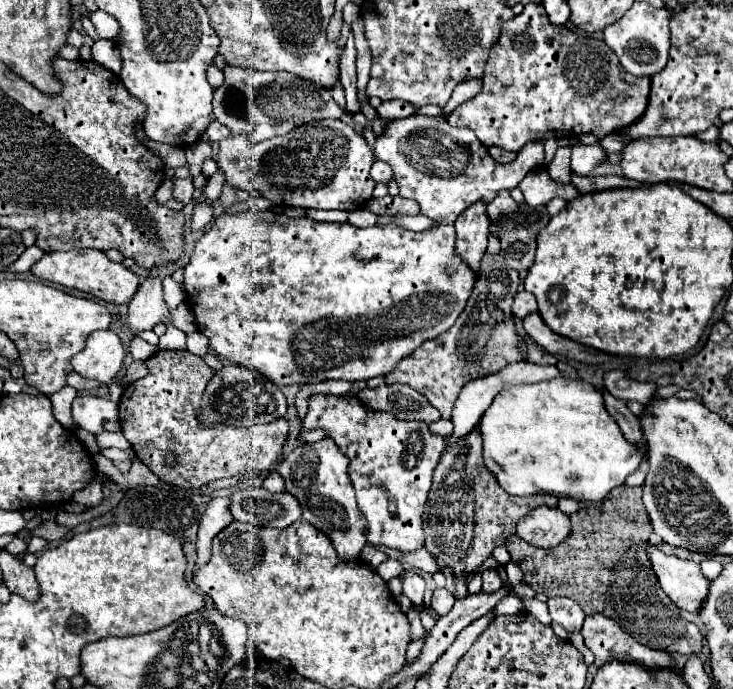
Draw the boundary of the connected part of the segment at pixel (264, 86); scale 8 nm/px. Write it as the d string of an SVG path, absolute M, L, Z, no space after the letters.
M225 66L225 82L213 94L213 114L225 124L233 136L255 136L253 142L263 142L275 136L285 136L297 126L321 118L341 118L343 110L333 100L331 90L317 86L289 72L257 72L247 68Z

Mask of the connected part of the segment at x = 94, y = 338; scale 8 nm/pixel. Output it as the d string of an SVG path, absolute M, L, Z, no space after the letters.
M113 330L93 332L87 338L87 346L77 354L71 364L77 374L89 380L99 380L111 384L121 370L125 358L125 348Z

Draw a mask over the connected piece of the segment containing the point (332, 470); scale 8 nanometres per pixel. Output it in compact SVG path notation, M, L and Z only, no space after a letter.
M329 438L295 448L279 466L279 474L285 480L287 492L293 494L301 504L303 520L323 530L333 540L343 560L353 560L359 558L361 548L367 544L365 518L361 518L361 512L357 510L353 486L345 470L347 458L337 450L337 446L333 446L333 442L329 442Z

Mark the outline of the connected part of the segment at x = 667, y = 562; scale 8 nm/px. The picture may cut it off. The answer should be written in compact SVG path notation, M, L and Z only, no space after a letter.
M649 544L649 556L657 580L661 588L667 592L667 596L679 608L691 614L699 614L709 594L709 578L703 576L701 566L691 560L681 560L677 556L663 554L653 544Z

